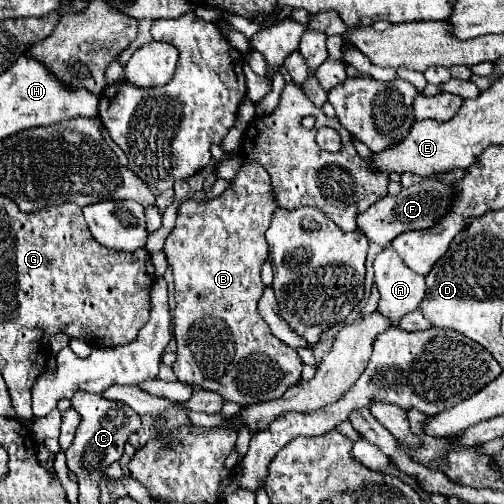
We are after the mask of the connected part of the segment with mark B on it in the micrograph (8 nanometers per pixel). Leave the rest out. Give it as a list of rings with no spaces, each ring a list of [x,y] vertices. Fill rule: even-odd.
[[[244,162],[240,166],[238,174],[230,180],[228,190],[222,196],[218,196],[218,198],[214,198],[210,202],[200,202],[200,200],[194,200],[194,198],[182,202],[180,208],[178,208],[176,226],[172,228],[172,232],[168,234],[166,244],[164,244],[164,252],[168,256],[168,262],[174,268],[174,284],[176,284],[176,294],[174,294],[174,300],[176,300],[176,308],[174,308],[174,336],[176,336],[178,352],[176,352],[176,362],[174,362],[174,374],[178,378],[178,382],[182,382],[182,384],[190,384],[190,386],[198,386],[198,388],[204,388],[204,390],[210,390],[210,392],[218,392],[218,394],[222,394],[222,398],[226,402],[234,402],[238,406],[250,406],[250,404],[274,400],[274,398],[282,396],[286,392],[286,388],[298,384],[300,382],[300,372],[302,372],[302,360],[300,360],[296,350],[292,350],[290,346],[280,342],[270,332],[268,324],[262,320],[262,316],[258,314],[258,308],[256,308],[258,306],[258,298],[262,296],[262,290],[264,290],[264,284],[260,280],[260,266],[268,258],[268,244],[266,244],[264,232],[268,230],[272,214],[278,208],[278,204],[274,204],[274,192],[270,190],[270,174],[260,164]]]

